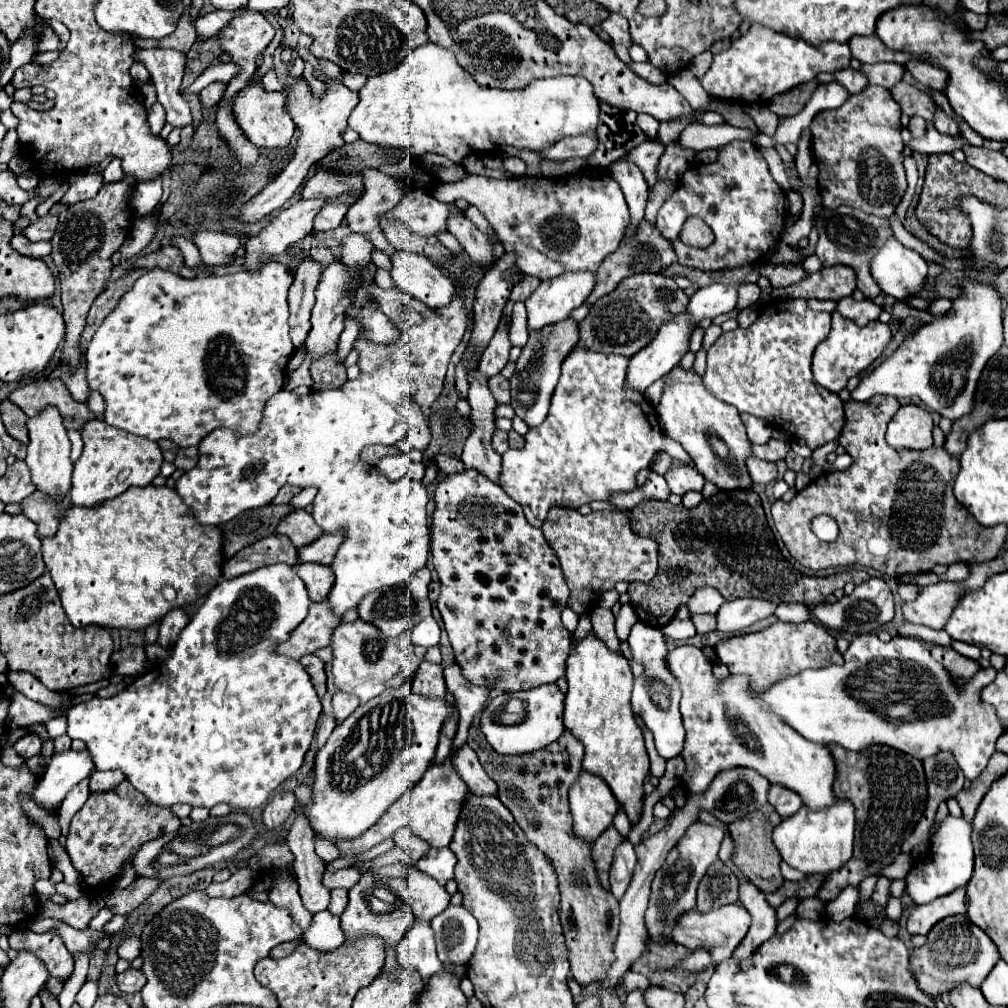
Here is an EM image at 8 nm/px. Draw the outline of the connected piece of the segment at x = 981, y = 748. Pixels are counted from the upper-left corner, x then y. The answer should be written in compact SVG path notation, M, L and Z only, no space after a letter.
M877 634L857 636L843 658L843 666L789 676L765 690L761 698L811 742L833 742L855 752L883 744L919 760L935 756L935 752L951 752L967 780L985 770L997 738L1005 732L995 708L981 700L981 690L993 680L991 666L981 668L963 688L953 682L947 668L933 660L921 640L893 636L885 644Z

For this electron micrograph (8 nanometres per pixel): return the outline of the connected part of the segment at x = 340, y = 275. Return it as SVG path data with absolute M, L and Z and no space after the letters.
M335 260L333 264L329 264L325 270L323 270L323 276L321 276L321 282L319 282L319 288L315 290L315 306L313 306L313 312L311 312L311 332L307 336L307 342L304 346L311 352L313 360L319 360L323 358L325 354L329 352L335 352L337 350L337 342L339 342L339 334L343 332L345 328L345 318L343 318L343 308L347 306L349 302L349 290L359 284L359 276L357 276L357 270L349 270L345 264L341 264L339 260Z

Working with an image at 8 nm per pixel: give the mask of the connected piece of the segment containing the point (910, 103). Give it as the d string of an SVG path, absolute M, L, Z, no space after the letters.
M899 82L893 86L891 94L897 100L897 104L901 106L903 114L921 116L927 122L931 122L935 118L935 102L927 92L917 90L915 86L911 86L907 82Z

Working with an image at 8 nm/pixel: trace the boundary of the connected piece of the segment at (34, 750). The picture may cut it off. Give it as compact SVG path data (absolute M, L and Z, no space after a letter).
M27 734L25 738L17 740L17 742L13 744L13 748L15 748L15 752L17 752L21 758L33 758L33 756L39 754L41 744L43 744L43 740L41 740L37 734Z

